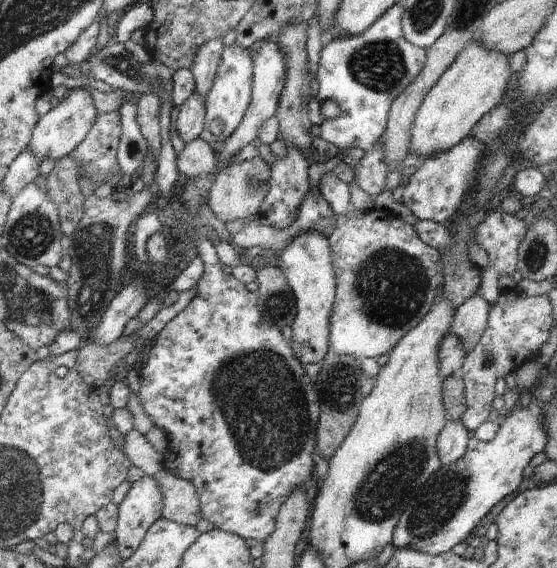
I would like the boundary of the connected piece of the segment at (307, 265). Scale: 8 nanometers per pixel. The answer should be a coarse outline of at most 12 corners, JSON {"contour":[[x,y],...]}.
{"contour":[[303,232],[275,266],[296,299],[289,344],[303,364],[329,352],[336,294],[327,236]]}

